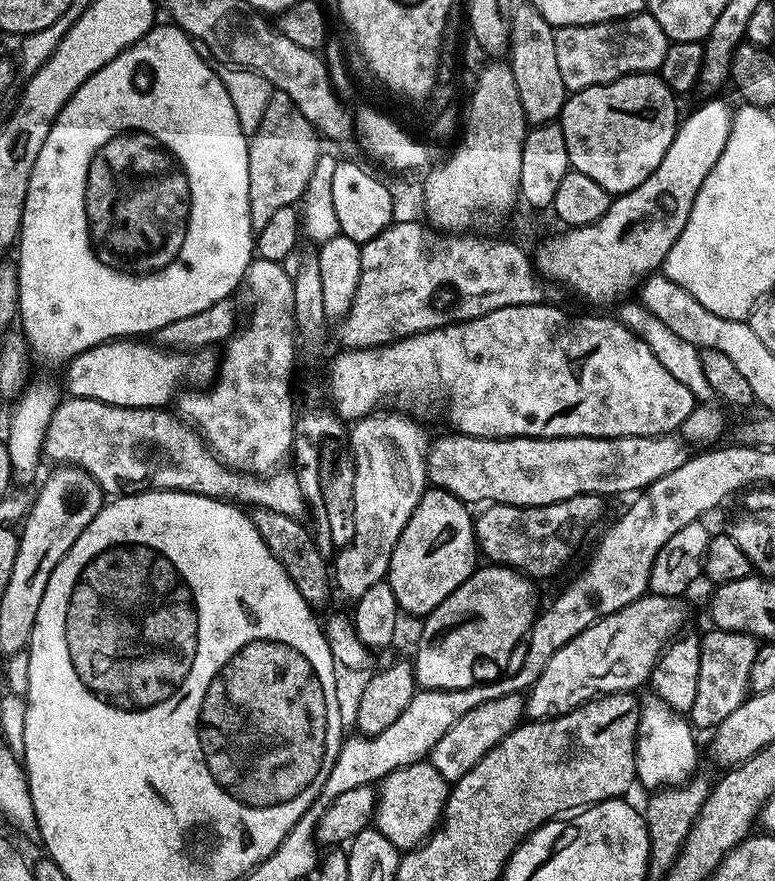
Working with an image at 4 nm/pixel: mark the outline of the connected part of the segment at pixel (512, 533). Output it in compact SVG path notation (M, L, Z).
M575 496L550 506L510 506L490 504L474 520L476 542L493 564L515 568L529 578L552 576L572 556L572 551L584 540L588 527L604 512L605 501L598 496Z

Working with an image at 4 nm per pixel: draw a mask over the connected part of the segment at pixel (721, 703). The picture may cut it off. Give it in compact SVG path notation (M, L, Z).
M711 630L700 636L700 665L698 666L698 695L690 713L693 729L715 730L749 695L750 666L754 666L758 641L744 632Z

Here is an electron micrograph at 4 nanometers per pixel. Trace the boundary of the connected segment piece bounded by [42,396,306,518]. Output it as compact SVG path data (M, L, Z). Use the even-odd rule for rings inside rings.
M81 396L61 399L50 418L50 424L46 426L42 452L47 459L49 456L53 460L53 465L73 464L75 468L86 470L105 494L119 493L123 484L136 484L132 486L143 486L148 490L196 492L199 496L214 496L217 500L237 502L242 506L248 504L246 506L252 508L278 510L278 514L297 518L303 517L303 512L304 515L306 512L304 495L298 486L295 471L277 470L267 476L253 476L250 472L229 468L208 447L207 440L197 429L167 407L123 408Z

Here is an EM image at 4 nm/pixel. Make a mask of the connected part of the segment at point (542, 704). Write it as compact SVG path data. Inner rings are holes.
M645 594L638 597L630 606L622 606L622 610L614 610L614 614L604 616L594 622L582 634L570 638L550 662L546 662L546 670L526 692L526 716L529 721L552 720L555 716L566 714L580 704L586 704L597 694L610 692L632 692L639 684L649 683L656 660L673 637L685 627L683 599L674 596L653 596Z

